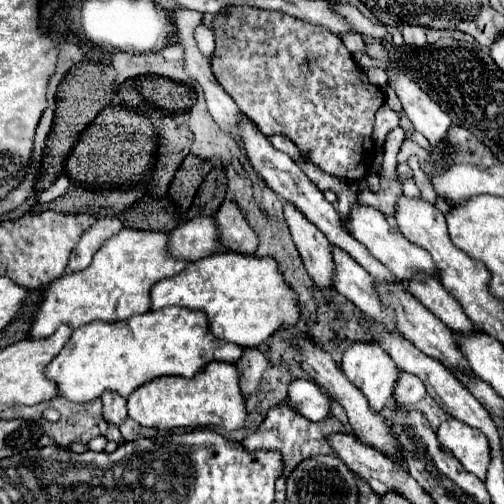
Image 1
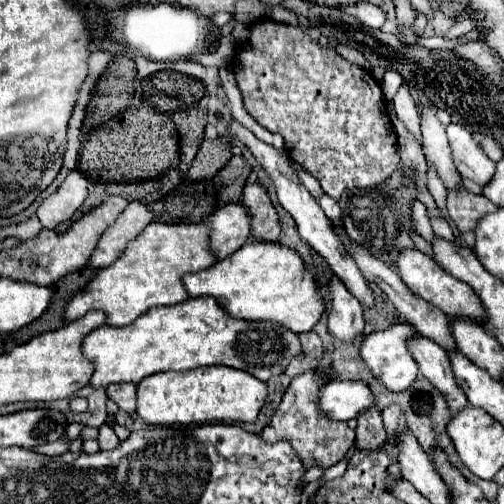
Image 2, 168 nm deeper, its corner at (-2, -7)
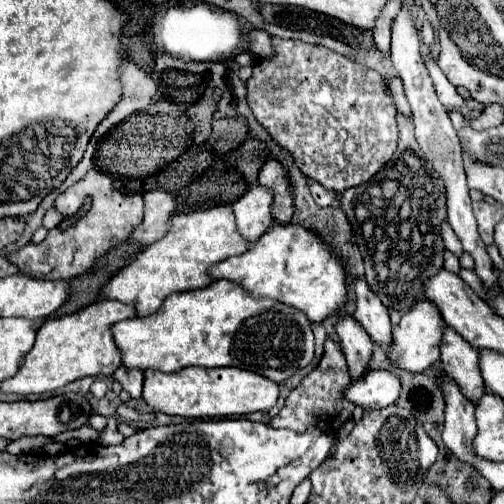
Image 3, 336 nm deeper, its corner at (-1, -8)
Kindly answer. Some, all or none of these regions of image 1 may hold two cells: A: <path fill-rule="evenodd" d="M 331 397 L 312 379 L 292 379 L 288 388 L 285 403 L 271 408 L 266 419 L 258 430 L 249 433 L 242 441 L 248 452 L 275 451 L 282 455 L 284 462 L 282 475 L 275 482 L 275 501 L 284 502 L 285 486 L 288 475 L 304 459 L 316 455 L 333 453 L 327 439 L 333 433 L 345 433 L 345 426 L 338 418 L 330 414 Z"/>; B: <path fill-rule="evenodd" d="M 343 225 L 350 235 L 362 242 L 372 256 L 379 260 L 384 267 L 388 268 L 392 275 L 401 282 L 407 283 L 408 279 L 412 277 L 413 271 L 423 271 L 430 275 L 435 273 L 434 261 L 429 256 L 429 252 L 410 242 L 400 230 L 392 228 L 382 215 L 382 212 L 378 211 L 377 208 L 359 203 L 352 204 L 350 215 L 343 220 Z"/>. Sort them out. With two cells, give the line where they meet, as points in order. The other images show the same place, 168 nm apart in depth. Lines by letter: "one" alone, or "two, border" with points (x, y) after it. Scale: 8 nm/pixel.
A: two, border (284, 403), (289, 404), (303, 417), (311, 421), (319, 421), (328, 414), (330, 415)
B: one

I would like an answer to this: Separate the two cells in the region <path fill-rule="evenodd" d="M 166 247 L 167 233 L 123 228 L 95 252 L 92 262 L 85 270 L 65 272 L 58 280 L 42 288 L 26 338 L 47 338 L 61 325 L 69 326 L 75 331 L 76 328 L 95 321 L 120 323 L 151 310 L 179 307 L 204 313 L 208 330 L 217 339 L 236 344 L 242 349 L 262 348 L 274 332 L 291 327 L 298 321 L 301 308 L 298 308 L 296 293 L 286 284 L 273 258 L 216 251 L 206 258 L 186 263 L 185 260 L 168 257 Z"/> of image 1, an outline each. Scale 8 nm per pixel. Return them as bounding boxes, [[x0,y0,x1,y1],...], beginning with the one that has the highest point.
[[27,228,187,339],[149,251,301,349]]

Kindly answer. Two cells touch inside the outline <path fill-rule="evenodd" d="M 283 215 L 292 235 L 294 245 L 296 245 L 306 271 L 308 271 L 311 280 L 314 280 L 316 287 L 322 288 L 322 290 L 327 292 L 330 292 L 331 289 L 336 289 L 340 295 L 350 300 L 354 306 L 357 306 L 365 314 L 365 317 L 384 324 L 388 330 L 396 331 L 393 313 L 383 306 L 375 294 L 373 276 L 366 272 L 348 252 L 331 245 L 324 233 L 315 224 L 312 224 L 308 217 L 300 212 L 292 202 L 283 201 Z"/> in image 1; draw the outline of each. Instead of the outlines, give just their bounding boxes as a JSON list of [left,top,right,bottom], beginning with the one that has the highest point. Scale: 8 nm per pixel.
[[283,201,334,292],[331,245,396,331]]

